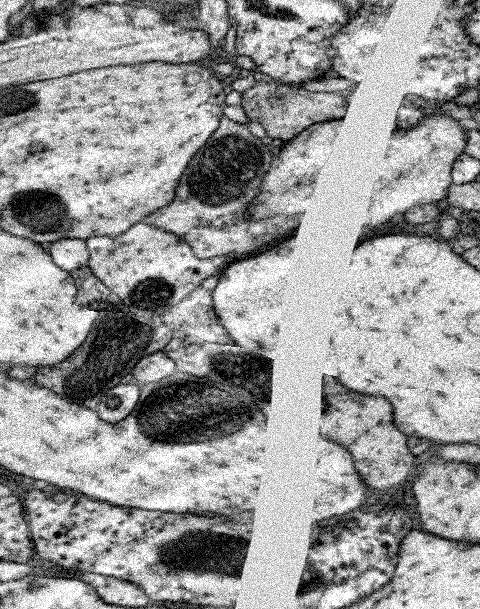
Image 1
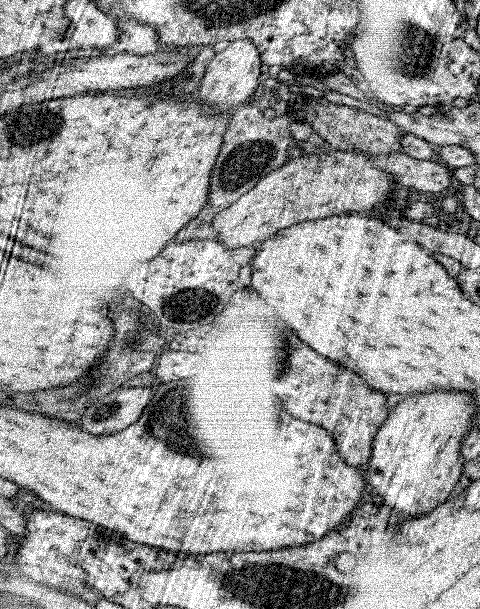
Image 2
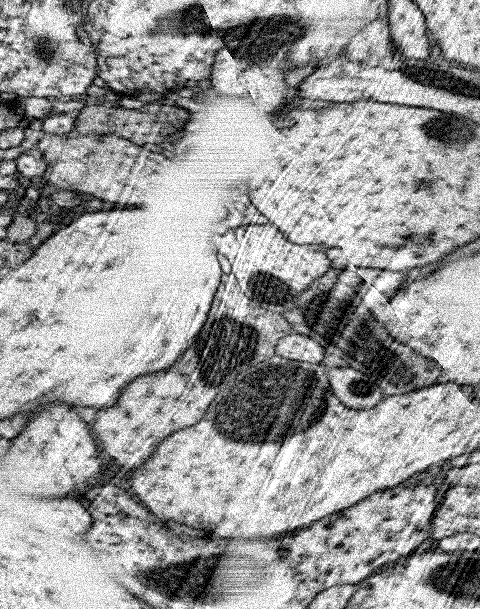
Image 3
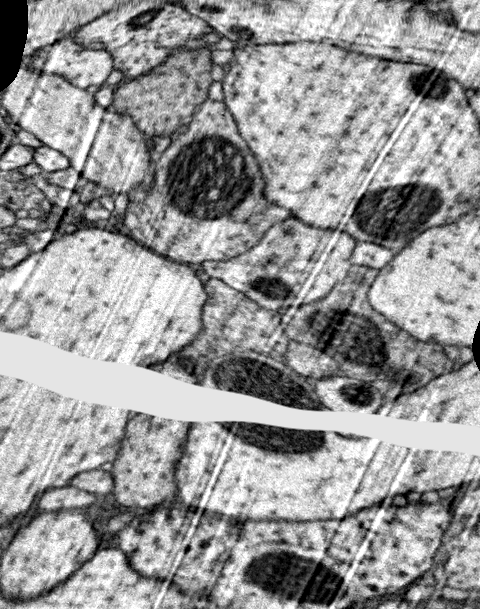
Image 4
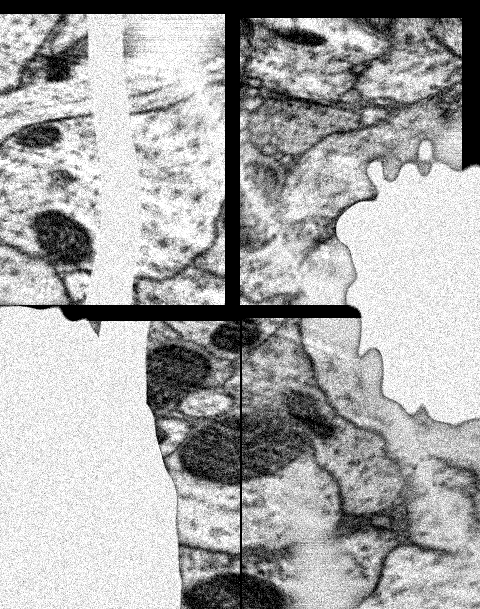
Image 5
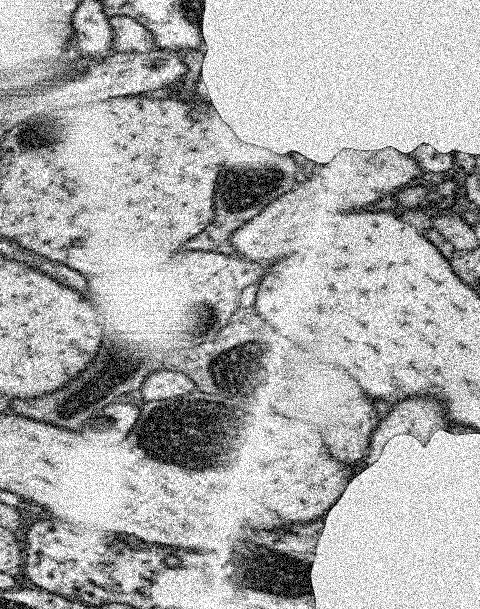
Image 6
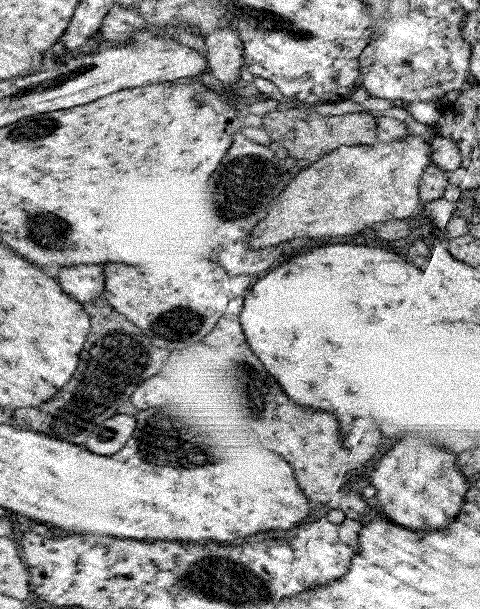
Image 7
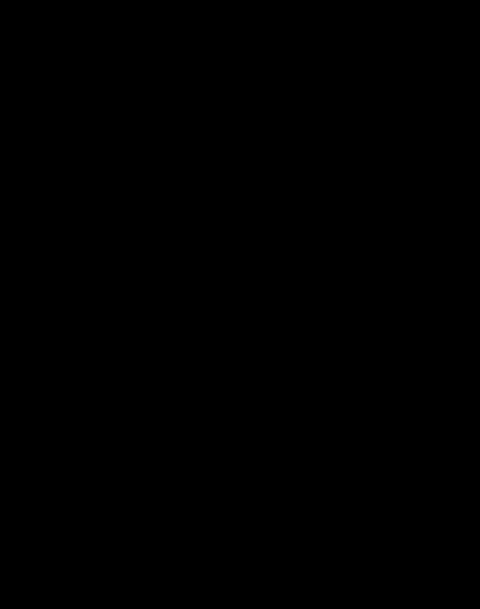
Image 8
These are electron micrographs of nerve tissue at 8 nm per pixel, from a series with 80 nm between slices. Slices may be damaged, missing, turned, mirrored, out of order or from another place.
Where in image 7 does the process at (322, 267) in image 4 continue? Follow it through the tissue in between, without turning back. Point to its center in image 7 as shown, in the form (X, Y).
(179, 300)

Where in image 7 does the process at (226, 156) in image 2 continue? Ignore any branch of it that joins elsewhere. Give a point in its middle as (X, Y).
(250, 181)

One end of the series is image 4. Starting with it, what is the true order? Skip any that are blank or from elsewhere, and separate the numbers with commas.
4, 5, 1, 7, 3, 6, 2

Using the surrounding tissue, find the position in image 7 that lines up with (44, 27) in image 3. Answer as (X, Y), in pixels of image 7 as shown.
(410, 24)

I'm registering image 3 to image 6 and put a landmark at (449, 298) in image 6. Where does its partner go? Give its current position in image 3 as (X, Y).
(25, 296)

